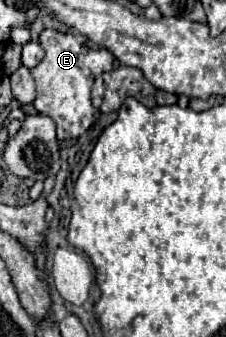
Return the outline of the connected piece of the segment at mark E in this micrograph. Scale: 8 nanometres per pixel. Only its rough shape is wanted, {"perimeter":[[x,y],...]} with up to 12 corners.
{"perimeter":[[45,29],[45,59],[31,69],[33,107],[59,139],[99,117],[93,78],[113,70],[106,49]]}

